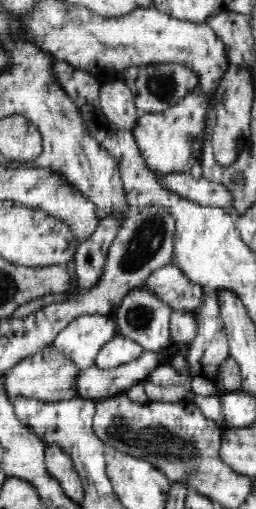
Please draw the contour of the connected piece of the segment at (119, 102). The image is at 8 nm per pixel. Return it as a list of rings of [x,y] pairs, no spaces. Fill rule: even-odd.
[[[119,77],[101,85],[99,90],[100,112],[119,129],[132,131],[139,115],[128,85]]]

